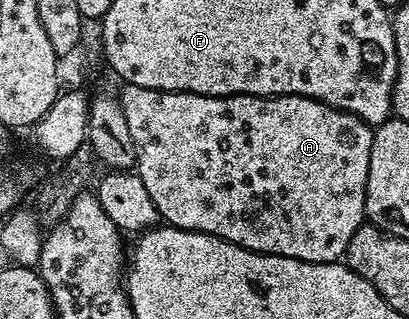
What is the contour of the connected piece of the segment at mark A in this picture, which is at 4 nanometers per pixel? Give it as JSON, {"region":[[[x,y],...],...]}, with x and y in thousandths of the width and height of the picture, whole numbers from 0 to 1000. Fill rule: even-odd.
{"region":[[[303,266],[298,279],[301,285],[289,285],[286,304],[306,351],[306,389],[315,389],[315,414],[325,423],[335,542],[345,552],[345,577],[355,577],[355,602],[364,602],[391,687],[406,705],[531,740],[631,796],[675,796],[738,821],[824,821],[846,799],[853,752],[863,752],[863,727],[873,727],[873,715],[892,696],[902,476],[912,464],[917,414],[888,373],[773,307],[724,295],[667,295],[658,307],[626,295],[555,295],[545,307],[523,307],[509,295],[430,295],[342,270]]]}

